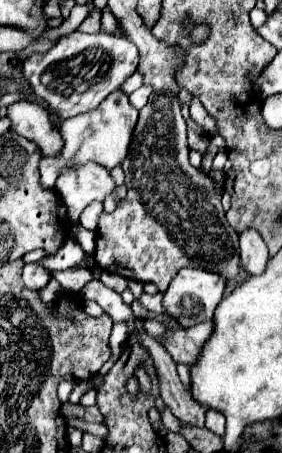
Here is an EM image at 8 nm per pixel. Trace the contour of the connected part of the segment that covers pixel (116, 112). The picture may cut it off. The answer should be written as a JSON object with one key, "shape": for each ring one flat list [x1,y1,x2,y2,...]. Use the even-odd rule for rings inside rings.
{"shape":[[122,90,108,94,108,98,104,98,104,102,100,102,100,106,96,110,90,110,90,112,78,114,74,118,62,120,60,122,60,134,66,142,64,152,60,156,40,160,38,166,40,184,54,184,60,170,64,166,70,166,70,164,96,162,96,164,106,166,106,168,118,166,128,154,128,146,130,146,130,138,132,138,136,120,138,120,138,110,128,102,128,96]]}

